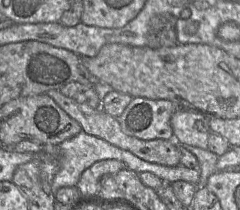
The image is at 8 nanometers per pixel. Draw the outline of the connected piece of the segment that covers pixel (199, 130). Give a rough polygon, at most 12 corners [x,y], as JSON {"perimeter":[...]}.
{"perimeter":[[187,109],[170,119],[182,145],[208,149],[209,119]]}

